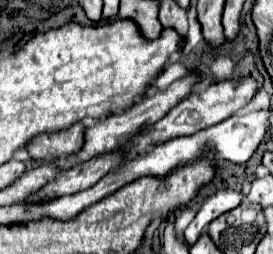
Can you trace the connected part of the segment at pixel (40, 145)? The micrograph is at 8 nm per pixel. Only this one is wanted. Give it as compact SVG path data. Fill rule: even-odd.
M74 123L68 129L56 133L40 133L28 141L26 151L30 153L32 159L38 161L52 161L56 157L66 157L76 153L76 149L80 149L80 141L84 139L80 137L80 133L84 133L82 123Z

